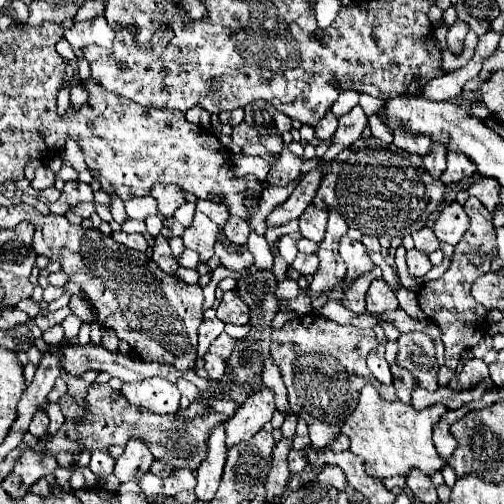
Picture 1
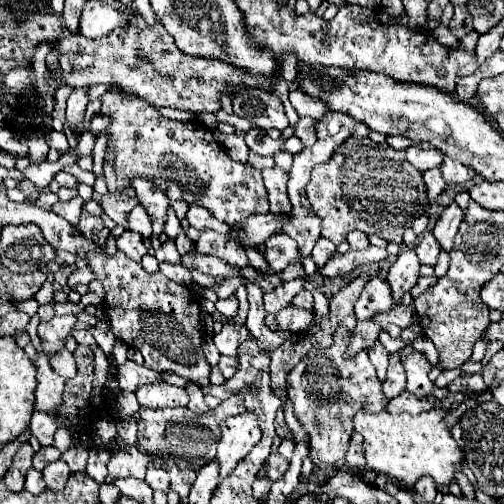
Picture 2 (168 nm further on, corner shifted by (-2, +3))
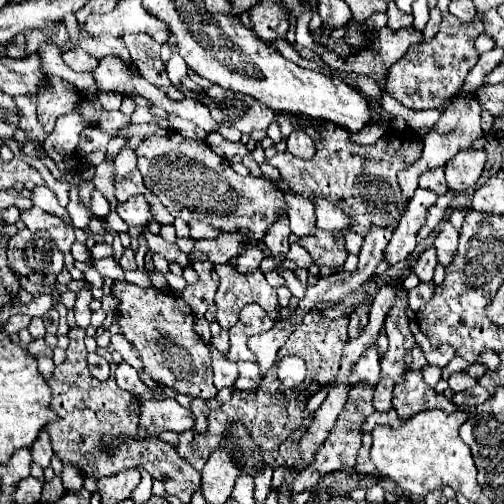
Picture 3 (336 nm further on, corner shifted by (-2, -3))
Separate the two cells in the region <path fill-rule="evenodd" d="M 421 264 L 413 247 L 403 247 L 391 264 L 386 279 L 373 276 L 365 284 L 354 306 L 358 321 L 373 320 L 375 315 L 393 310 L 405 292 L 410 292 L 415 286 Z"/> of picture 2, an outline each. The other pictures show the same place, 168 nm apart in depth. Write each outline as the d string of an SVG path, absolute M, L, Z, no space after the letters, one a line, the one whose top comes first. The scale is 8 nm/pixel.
M403 247L395 262L391 264L386 279L392 290L395 305L400 303L400 298L403 297L405 292L410 292L415 286L420 277L419 268L421 268L421 264L422 262L419 261L413 247Z
M379 276L370 278L354 306L358 321L373 320L375 315L389 313L394 307L396 305L387 279Z

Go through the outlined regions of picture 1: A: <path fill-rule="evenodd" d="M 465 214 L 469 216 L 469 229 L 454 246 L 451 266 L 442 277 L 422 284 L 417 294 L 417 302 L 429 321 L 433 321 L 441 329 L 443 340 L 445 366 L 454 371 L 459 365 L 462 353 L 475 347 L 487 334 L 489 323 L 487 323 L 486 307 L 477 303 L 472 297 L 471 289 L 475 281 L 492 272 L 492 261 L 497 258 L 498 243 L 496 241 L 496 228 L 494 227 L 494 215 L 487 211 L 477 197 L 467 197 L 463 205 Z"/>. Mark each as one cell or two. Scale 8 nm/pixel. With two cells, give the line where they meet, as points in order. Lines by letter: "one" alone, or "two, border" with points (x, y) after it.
A: one

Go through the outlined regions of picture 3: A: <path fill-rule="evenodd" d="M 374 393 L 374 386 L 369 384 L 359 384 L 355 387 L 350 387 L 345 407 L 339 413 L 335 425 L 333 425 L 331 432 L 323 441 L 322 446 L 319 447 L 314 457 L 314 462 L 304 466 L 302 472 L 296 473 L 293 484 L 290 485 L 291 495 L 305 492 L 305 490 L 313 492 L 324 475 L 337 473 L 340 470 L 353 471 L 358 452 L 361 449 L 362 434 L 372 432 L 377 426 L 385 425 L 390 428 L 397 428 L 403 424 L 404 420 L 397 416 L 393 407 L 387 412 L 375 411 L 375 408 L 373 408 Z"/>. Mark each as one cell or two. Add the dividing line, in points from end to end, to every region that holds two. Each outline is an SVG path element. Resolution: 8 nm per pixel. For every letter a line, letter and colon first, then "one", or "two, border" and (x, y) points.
A: two, border (375, 411), (362, 422), (359, 428), (362, 433)

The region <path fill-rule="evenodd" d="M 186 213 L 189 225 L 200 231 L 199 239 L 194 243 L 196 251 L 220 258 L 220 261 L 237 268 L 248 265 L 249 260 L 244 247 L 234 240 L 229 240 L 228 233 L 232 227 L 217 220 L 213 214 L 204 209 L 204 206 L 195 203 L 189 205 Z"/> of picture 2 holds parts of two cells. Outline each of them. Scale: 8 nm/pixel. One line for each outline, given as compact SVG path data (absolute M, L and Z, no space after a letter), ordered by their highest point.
M192 203L189 205L187 213L187 221L189 225L196 228L197 231L203 231L203 229L214 230L214 232L219 234L228 235L232 227L228 226L226 222L221 222L210 214L204 206L196 205Z
M214 230L200 231L194 246L199 253L220 258L220 261L237 268L246 267L249 262L244 247L234 240L229 240L228 235L216 233Z

